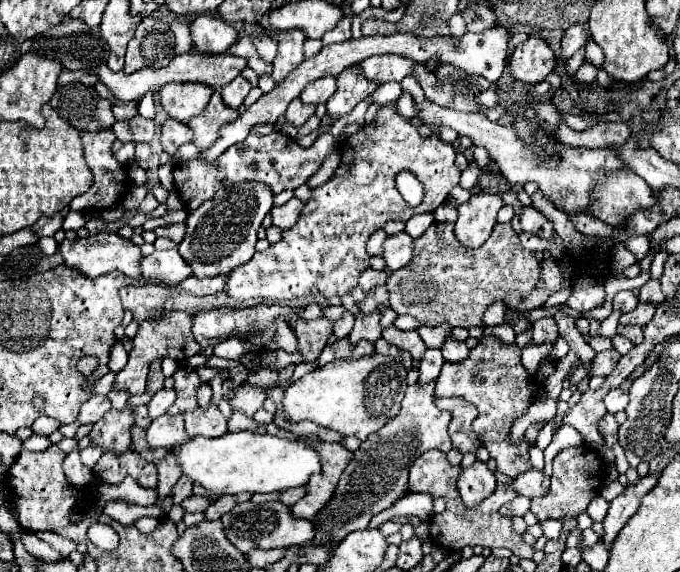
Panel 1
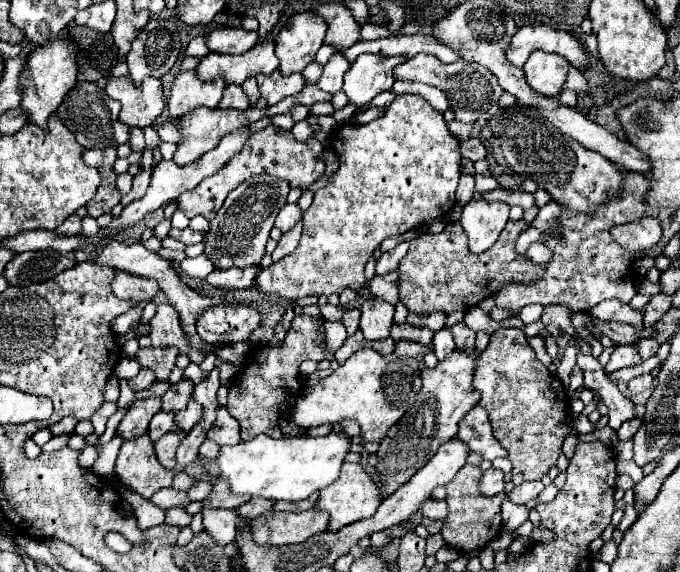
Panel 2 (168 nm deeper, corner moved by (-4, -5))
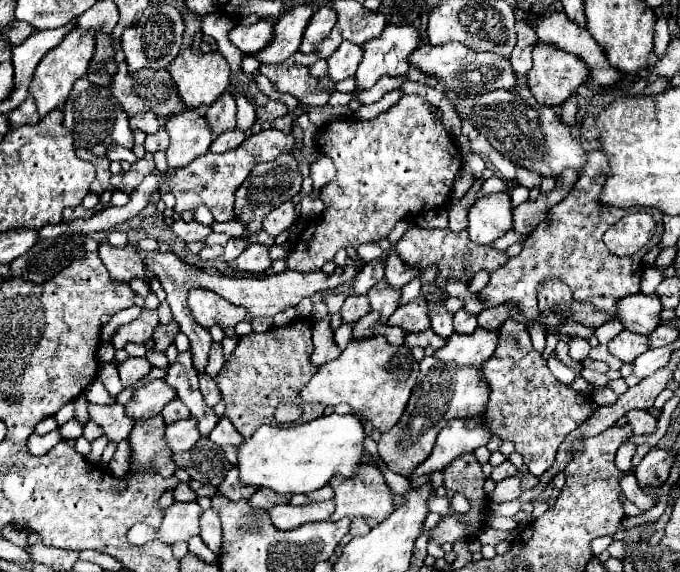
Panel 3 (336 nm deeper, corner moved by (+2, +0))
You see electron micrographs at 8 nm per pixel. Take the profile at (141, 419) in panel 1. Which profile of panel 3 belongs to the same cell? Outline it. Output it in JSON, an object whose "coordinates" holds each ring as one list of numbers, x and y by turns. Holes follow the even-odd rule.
{"coordinates":[[176,397,176,399,172,399,170,403,166,403,166,407,162,409,162,419,164,419,164,423,174,423,176,419,184,419,184,417,190,417,190,411,186,409,186,405,184,403,180,403,180,399]]}

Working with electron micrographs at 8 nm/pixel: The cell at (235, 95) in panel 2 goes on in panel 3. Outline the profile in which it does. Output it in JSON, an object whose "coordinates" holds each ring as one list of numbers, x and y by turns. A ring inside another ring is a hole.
{"coordinates":[[228,91,224,95,220,95,220,99,216,99,208,107,206,119,208,119,208,125,212,127,212,131,216,135,232,129,236,125,236,103,234,103,234,97]]}

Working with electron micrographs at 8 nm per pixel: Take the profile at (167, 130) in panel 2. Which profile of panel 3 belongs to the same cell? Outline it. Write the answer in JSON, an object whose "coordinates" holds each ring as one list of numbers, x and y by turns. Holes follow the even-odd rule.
{"coordinates":[[148,111,148,113,140,113,140,115,130,117,130,127,132,129,142,129,144,133,156,133,162,127,162,123,152,111]]}

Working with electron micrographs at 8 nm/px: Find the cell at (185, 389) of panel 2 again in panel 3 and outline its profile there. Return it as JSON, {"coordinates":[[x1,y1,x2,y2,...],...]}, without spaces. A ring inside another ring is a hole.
{"coordinates":[[190,351,180,353,178,361,174,365,170,365,170,369,166,373,166,383,170,387,174,387,176,395,182,399,182,403,186,403,192,417,198,419,200,433,204,437,208,437,208,433,218,423,218,417,212,411,212,407,208,407,204,403,204,397,202,397,200,387,198,387,198,375,196,375,196,369,192,367]]}

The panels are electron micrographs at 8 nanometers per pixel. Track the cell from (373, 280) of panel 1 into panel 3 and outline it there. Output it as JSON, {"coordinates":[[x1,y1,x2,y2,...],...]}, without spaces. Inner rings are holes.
{"coordinates":[[392,251,392,255,386,259,386,267,384,267,384,279,388,283,388,287,392,289,402,289,402,285,406,285,410,279,416,277,416,269,406,267,396,251]]}

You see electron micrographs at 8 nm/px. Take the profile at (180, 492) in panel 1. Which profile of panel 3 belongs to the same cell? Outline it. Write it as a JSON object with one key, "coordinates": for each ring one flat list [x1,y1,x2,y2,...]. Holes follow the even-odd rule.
{"coordinates":[[190,481,192,491,196,491,198,497,214,497,216,495,216,487,208,485,208,483,200,483,200,481]]}

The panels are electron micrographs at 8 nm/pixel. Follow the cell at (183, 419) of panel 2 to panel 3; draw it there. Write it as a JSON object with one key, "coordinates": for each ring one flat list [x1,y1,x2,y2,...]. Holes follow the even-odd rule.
{"coordinates":[[196,417,178,419,166,427,166,443,172,451,188,451,192,443,200,439,200,431,196,427]]}

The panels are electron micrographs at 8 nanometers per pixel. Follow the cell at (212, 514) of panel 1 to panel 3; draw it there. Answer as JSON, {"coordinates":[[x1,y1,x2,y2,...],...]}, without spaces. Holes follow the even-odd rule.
{"coordinates":[[258,489,250,499,248,503,254,507,254,509,264,509,268,511,272,505,278,505,278,503,288,503,290,495,280,495,276,491,268,491,268,489]]}

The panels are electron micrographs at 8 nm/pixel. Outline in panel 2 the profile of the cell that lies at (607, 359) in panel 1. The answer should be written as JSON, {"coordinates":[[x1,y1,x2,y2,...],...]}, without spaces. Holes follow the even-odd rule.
{"coordinates":[[624,344,624,346,614,348,614,352,610,356,610,362,606,366,606,372,614,372,614,370,620,370,620,368,638,366,638,364,642,364,642,358,638,354,636,344]]}

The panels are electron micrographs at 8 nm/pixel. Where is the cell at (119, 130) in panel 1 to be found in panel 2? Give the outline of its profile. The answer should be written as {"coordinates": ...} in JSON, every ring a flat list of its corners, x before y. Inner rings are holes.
{"coordinates":[[130,128,130,148,134,152,142,152,146,148,146,142,144,142,144,134,140,128]]}

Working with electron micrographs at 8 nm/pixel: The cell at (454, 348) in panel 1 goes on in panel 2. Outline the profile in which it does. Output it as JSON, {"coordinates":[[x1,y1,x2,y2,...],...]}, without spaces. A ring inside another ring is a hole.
{"coordinates":[[458,322,452,326,452,334,454,334,454,340,456,340,456,346,460,350,474,350,474,344,476,344,476,332,470,330,464,322]]}

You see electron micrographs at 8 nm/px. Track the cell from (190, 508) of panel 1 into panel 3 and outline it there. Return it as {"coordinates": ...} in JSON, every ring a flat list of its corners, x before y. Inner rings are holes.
{"coordinates":[[236,467,230,469,228,475,224,477,224,481,218,485,218,495,224,495,228,499,250,499,254,491,256,491,256,487,240,483]]}

